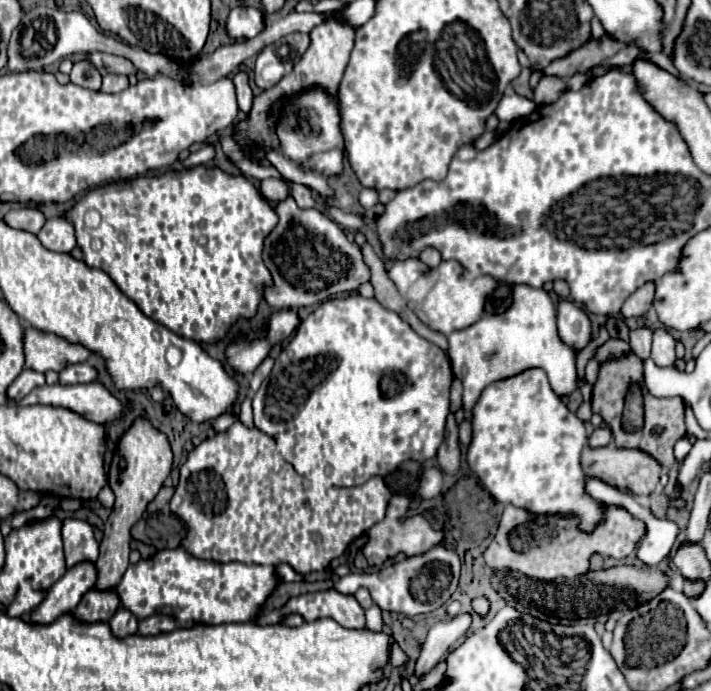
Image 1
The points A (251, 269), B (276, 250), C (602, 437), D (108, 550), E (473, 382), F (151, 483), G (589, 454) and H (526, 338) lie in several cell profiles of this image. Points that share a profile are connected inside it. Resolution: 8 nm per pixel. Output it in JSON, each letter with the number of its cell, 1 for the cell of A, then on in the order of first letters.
{"A":1,"B":2,"C":3,"D":4,"E":5,"F":4,"G":6,"H":5}

